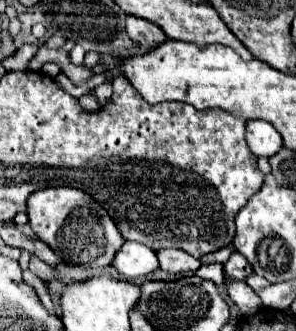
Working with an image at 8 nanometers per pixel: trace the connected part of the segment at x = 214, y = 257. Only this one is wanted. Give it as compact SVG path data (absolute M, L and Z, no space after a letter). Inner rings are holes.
M225 247L225 249L219 249L219 251L211 253L211 255L201 257L201 263L225 263L231 253L233 253L233 247Z

